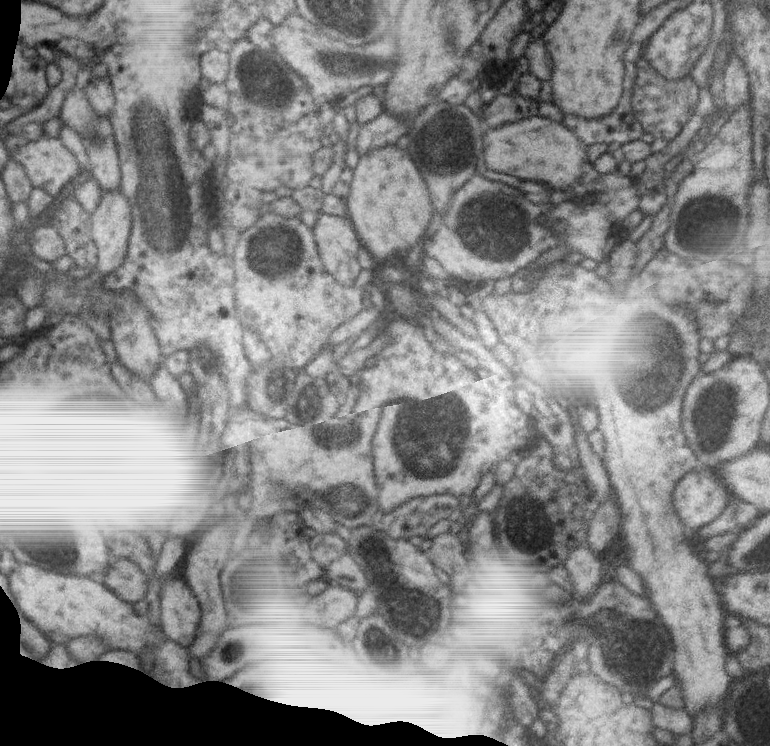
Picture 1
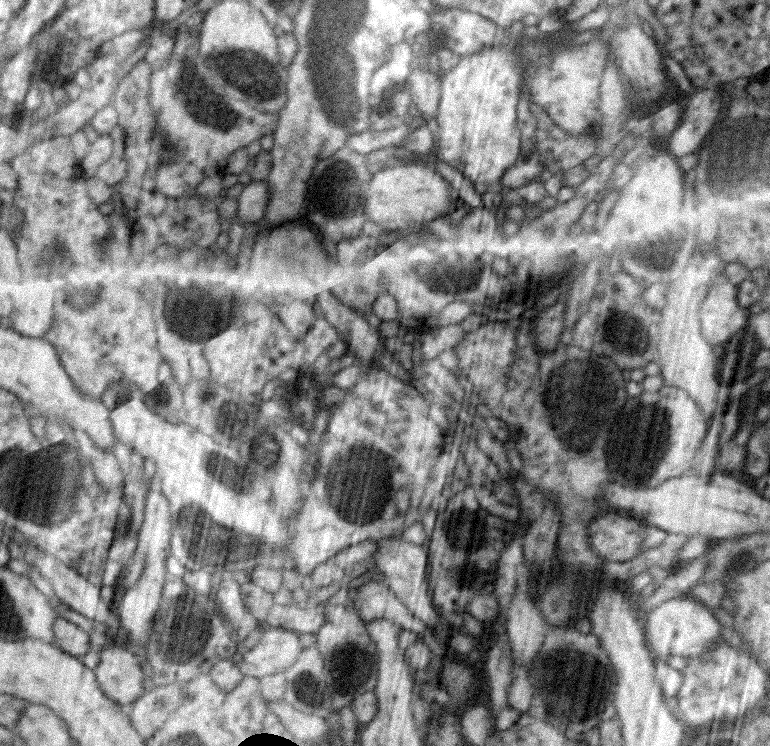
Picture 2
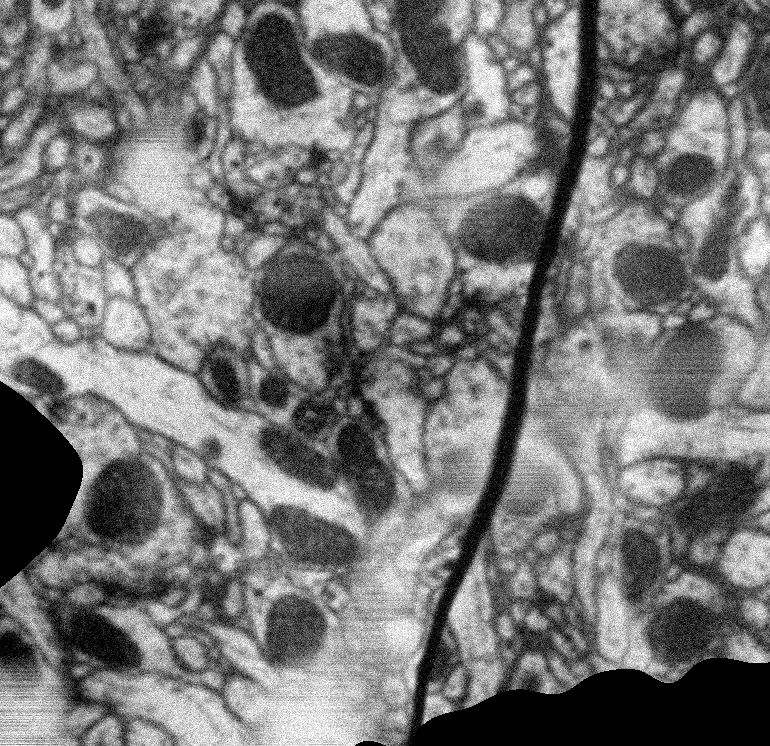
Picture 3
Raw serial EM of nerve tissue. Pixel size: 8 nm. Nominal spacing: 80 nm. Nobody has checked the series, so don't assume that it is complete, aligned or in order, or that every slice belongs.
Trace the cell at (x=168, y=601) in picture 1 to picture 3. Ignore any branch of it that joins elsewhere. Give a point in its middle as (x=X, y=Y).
(x=249, y=702)

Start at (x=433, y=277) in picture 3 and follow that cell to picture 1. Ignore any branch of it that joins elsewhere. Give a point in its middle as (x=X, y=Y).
(x=387, y=206)

